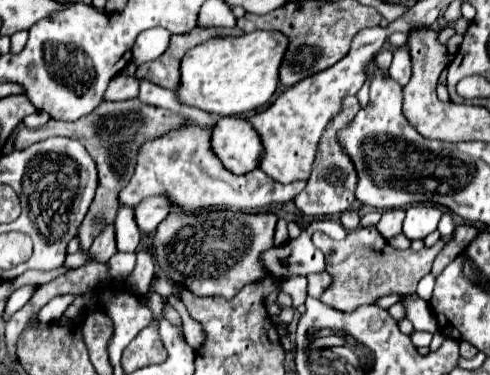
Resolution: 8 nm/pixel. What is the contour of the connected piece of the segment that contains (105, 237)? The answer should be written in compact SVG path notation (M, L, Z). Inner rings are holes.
M106 225L106 227L102 229L102 233L94 239L94 243L92 243L92 247L90 247L90 253L92 253L98 261L106 263L116 251L118 251L118 249L116 249L114 225Z

